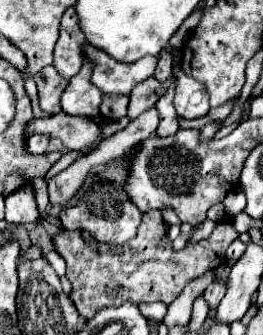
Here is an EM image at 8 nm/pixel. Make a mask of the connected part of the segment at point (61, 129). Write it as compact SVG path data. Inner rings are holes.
M64 112L46 118L32 118L28 122L26 138L30 138L32 134L46 134L60 138L68 150L96 148L100 142L100 130L94 120L74 118Z

